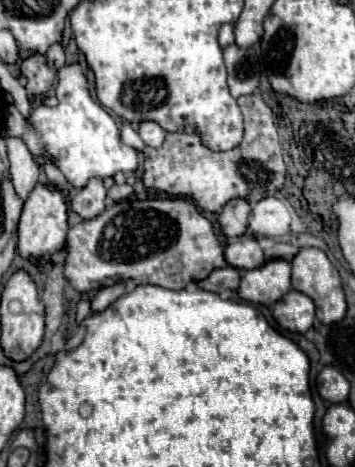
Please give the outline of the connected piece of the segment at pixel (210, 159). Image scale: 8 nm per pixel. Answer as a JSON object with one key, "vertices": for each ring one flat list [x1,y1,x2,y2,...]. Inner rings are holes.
{"vertices":[[258,94,238,98,244,116,244,140,228,152,212,152,200,144,196,134,166,134,160,148,146,148,144,158,144,186,170,196,192,198,204,212,220,212,232,198,244,198,250,204,266,196,274,196,284,186,286,166,282,160,282,148,278,130,272,118,272,110]]}

